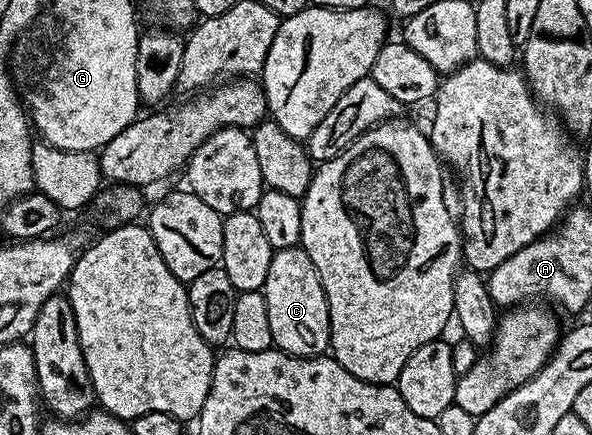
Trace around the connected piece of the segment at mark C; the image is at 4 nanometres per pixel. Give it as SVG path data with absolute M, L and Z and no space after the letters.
M302 245L272 253L269 276L262 288L265 308L269 308L269 332L276 350L283 350L298 358L314 358L328 353L331 344L329 308L317 268L305 253Z

